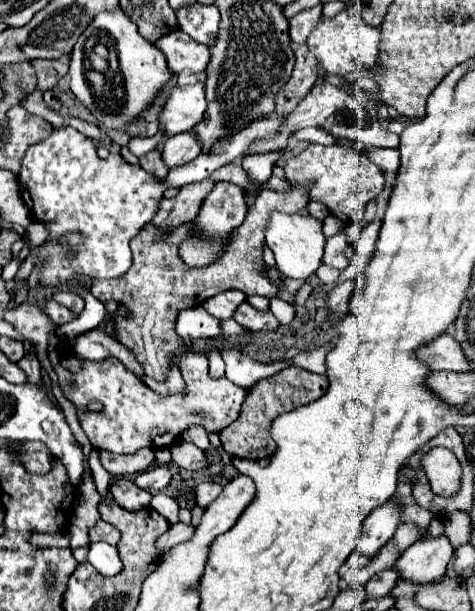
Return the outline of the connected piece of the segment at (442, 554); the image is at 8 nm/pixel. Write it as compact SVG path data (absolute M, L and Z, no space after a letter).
M446 535L420 539L410 545L394 563L394 571L400 579L414 583L430 583L446 573L446 565L452 557L452 545Z

